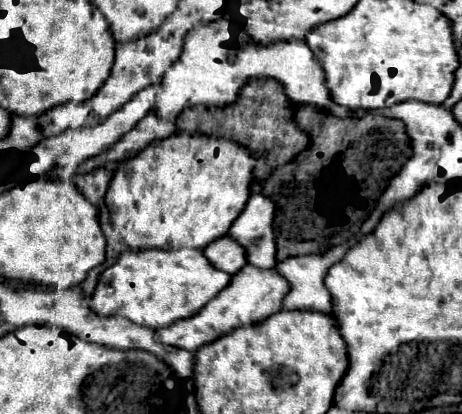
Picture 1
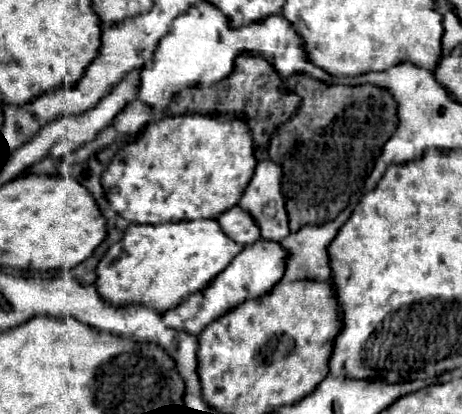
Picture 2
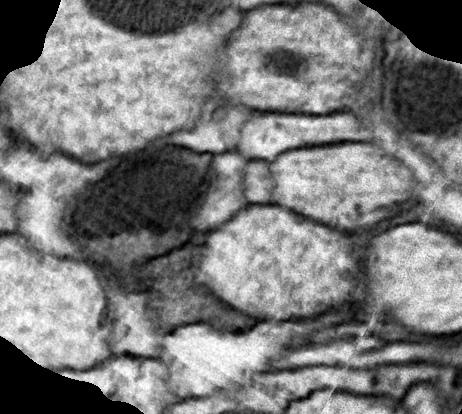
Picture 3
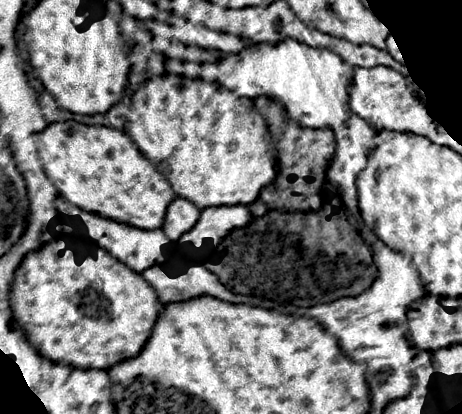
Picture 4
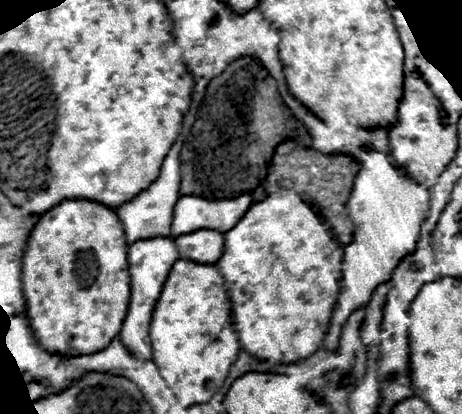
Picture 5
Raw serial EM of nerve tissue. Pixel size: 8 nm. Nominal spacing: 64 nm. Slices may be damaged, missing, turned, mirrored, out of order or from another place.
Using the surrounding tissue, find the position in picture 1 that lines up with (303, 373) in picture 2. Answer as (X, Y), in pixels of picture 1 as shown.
(298, 409)

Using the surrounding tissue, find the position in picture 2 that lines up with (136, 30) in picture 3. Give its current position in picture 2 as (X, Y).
(408, 307)

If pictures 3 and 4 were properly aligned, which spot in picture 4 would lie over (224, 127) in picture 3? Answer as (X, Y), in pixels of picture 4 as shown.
(183, 282)

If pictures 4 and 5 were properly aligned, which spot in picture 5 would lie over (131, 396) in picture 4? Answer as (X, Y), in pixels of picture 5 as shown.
(21, 177)

